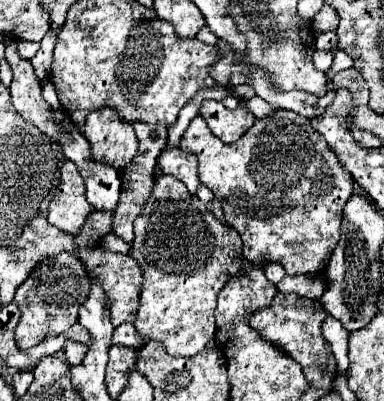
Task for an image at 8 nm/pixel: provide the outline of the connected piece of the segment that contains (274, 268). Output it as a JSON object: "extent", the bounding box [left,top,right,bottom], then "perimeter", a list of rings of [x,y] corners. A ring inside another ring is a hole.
{"extent":[264,264,286,284],"perimeter":[[[266,264],[264,272],[266,272],[266,276],[270,278],[270,282],[272,282],[272,284],[278,284],[278,282],[284,278],[284,274],[286,274],[282,264]]]}

